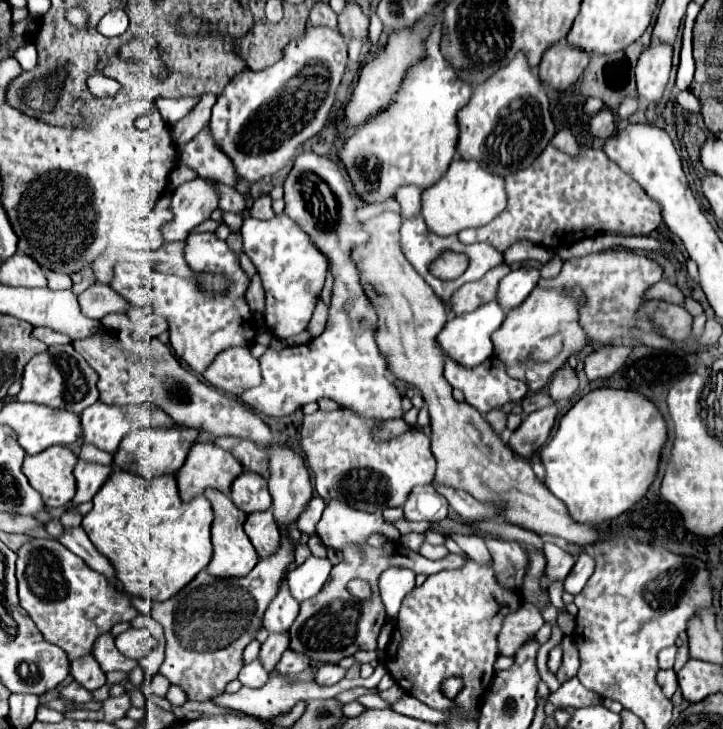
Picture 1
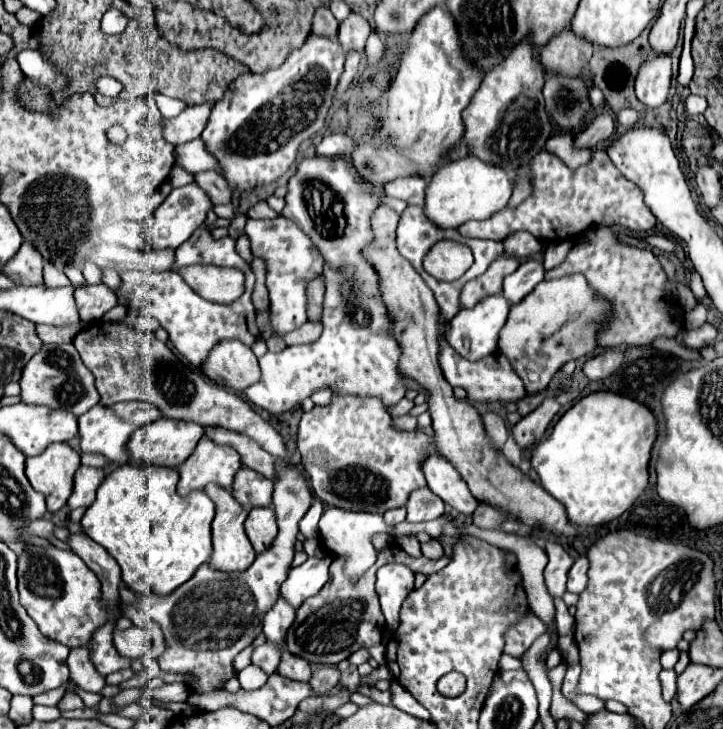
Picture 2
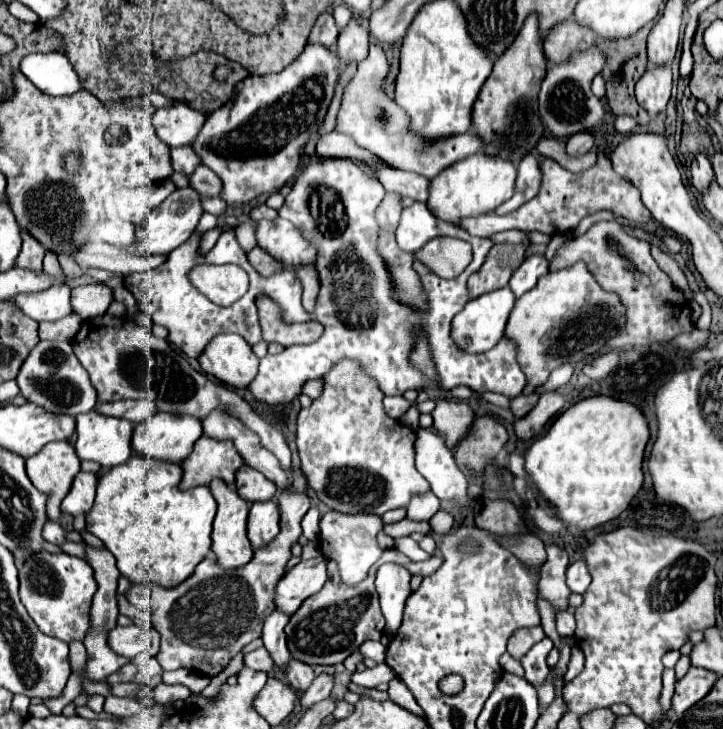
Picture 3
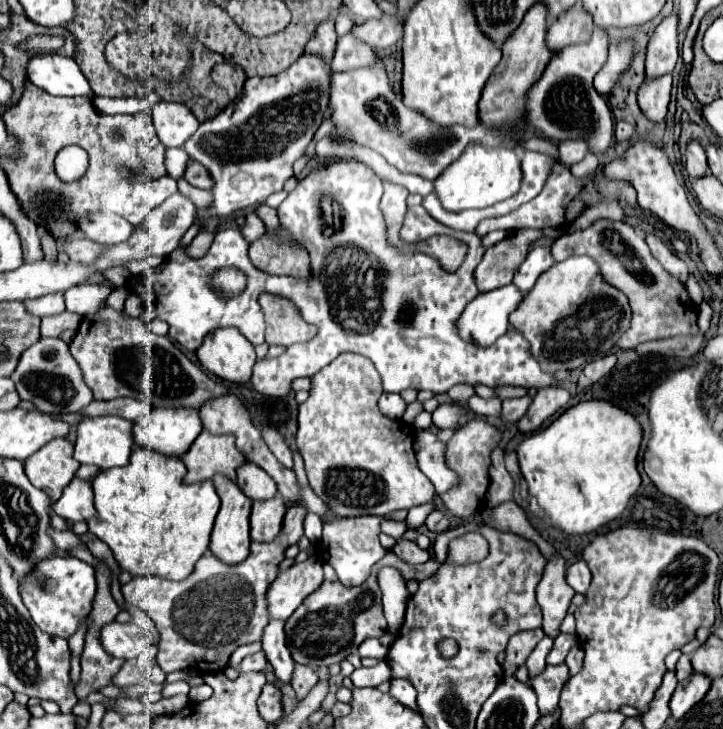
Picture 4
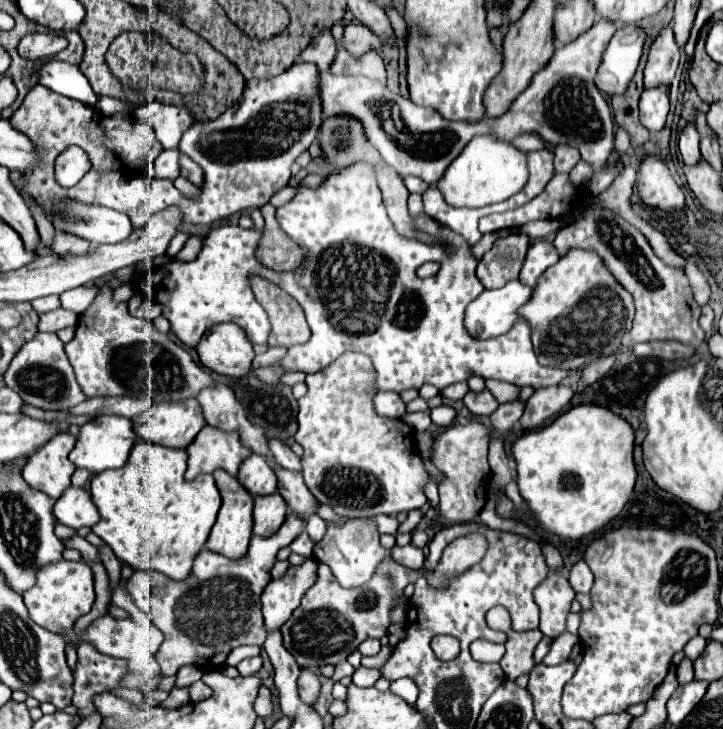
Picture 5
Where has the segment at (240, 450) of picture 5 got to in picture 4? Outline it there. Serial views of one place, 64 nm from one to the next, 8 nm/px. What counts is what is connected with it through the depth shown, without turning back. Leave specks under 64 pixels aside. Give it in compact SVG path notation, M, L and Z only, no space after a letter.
M202 430L200 436L192 442L190 450L182 456L188 474L184 482L200 482L212 478L216 472L226 474L230 480L236 480L236 468L246 462L244 454L236 448L232 434L210 434Z

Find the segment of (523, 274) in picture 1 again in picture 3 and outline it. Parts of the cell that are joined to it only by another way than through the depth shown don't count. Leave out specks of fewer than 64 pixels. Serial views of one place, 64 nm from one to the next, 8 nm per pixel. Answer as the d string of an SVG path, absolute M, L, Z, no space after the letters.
M530 254L522 262L522 266L512 274L508 286L512 288L512 292L516 292L516 296L522 296L532 286L536 286L538 278L548 272L548 266L550 266L550 262L546 260L544 254Z

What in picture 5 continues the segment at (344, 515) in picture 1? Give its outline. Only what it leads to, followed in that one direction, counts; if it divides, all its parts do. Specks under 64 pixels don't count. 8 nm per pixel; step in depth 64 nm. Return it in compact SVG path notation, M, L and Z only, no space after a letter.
M358 518L358 520L348 520L344 524L332 524L326 536L314 544L314 556L316 560L330 566L332 574L344 588L356 588L356 586L366 584L372 578L372 574L376 572L378 564L384 558L392 556L392 550L386 550L380 546L378 536L380 534L372 520Z

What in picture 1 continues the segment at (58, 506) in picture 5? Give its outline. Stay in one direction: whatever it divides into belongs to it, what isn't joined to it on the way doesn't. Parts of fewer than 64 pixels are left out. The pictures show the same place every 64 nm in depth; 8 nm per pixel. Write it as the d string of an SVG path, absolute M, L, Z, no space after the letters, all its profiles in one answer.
M78 460L76 468L74 468L76 496L72 498L72 504L78 506L82 502L90 502L94 498L94 494L100 490L100 486L104 484L104 480L110 476L110 472L112 472L112 466Z

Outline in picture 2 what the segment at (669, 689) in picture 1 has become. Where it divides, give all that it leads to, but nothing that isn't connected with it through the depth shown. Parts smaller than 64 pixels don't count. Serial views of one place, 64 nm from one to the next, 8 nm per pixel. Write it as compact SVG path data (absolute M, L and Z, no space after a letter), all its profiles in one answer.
M662 670L660 672L660 682L662 682L662 694L666 702L672 702L676 694L676 672L674 670Z

